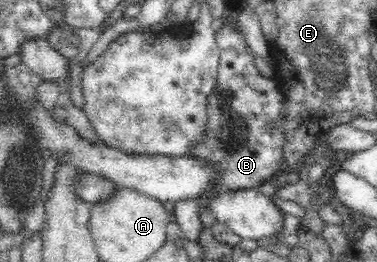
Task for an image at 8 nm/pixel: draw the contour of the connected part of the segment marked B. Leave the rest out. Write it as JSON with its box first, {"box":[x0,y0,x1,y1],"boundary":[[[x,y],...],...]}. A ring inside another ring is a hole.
{"box":[172,21,284,242],"boundary":[[[223,21],[222,27],[215,31],[215,42],[219,64],[215,86],[206,100],[207,120],[201,136],[187,147],[185,153],[193,161],[201,161],[210,166],[214,179],[204,195],[200,195],[198,199],[176,202],[176,208],[172,212],[182,230],[182,237],[193,242],[202,229],[202,209],[209,210],[209,204],[227,191],[257,189],[270,181],[282,164],[281,141],[284,137],[281,137],[279,131],[275,131],[275,125],[281,120],[279,111],[283,101],[275,89],[275,81],[272,77],[266,78],[260,74],[253,52],[233,23]]]}

